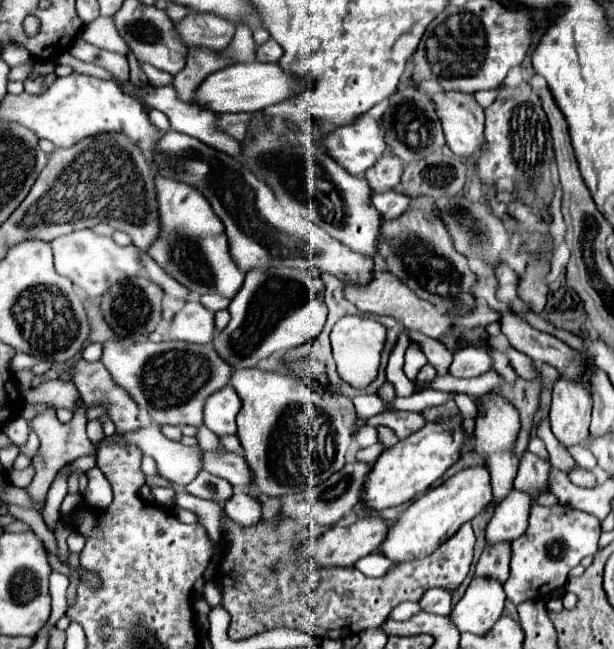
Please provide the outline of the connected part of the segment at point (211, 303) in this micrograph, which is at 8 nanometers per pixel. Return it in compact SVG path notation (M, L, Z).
M214 293L214 295L200 295L200 303L206 307L206 309L210 309L210 311L220 311L220 309L226 309L228 305L230 305L230 301L226 299L226 297L220 297L218 293Z

